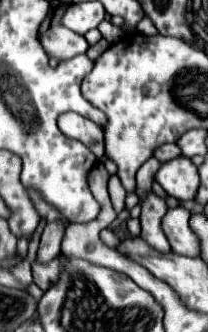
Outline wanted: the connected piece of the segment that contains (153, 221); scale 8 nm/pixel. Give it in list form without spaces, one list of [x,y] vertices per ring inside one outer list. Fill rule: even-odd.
[[[149,191],[139,201],[139,205],[141,205],[141,217],[139,217],[139,221],[141,221],[141,237],[151,247],[155,247],[157,251],[163,251],[163,253],[171,251],[171,247],[169,247],[169,243],[167,243],[167,239],[165,239],[165,235],[161,231],[161,215],[165,215],[165,211],[167,211],[165,201],[159,195],[155,195],[153,191]]]

